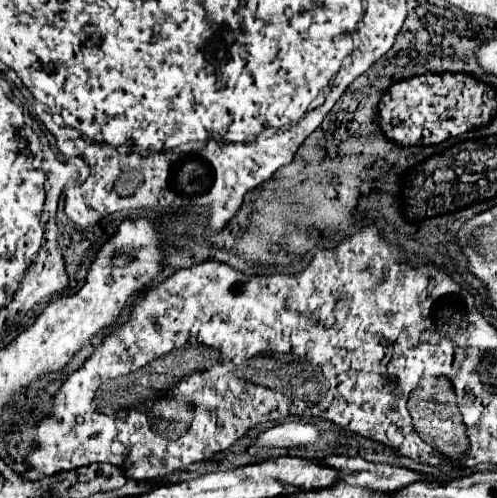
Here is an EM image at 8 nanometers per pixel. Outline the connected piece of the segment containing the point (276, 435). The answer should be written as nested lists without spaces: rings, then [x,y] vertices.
[[[284,423],[264,431],[254,439],[256,447],[298,447],[316,441],[322,433],[308,423]]]

